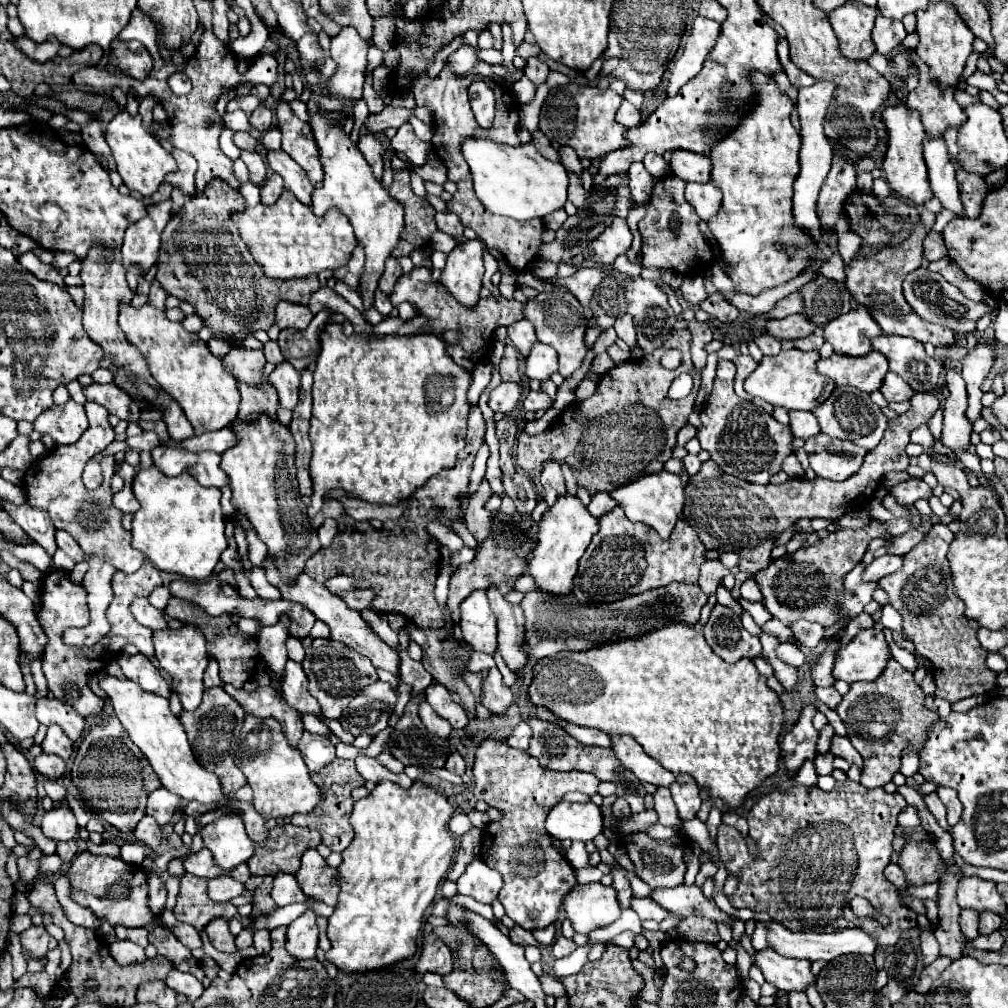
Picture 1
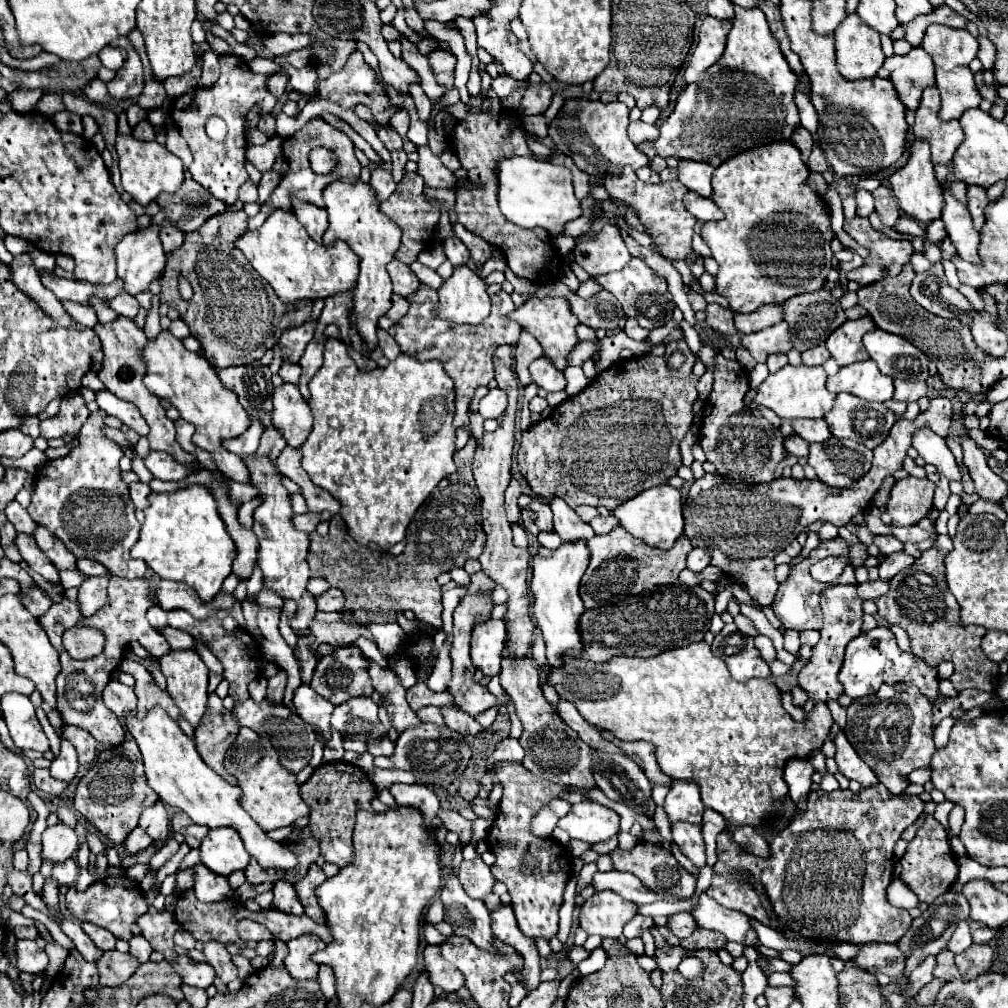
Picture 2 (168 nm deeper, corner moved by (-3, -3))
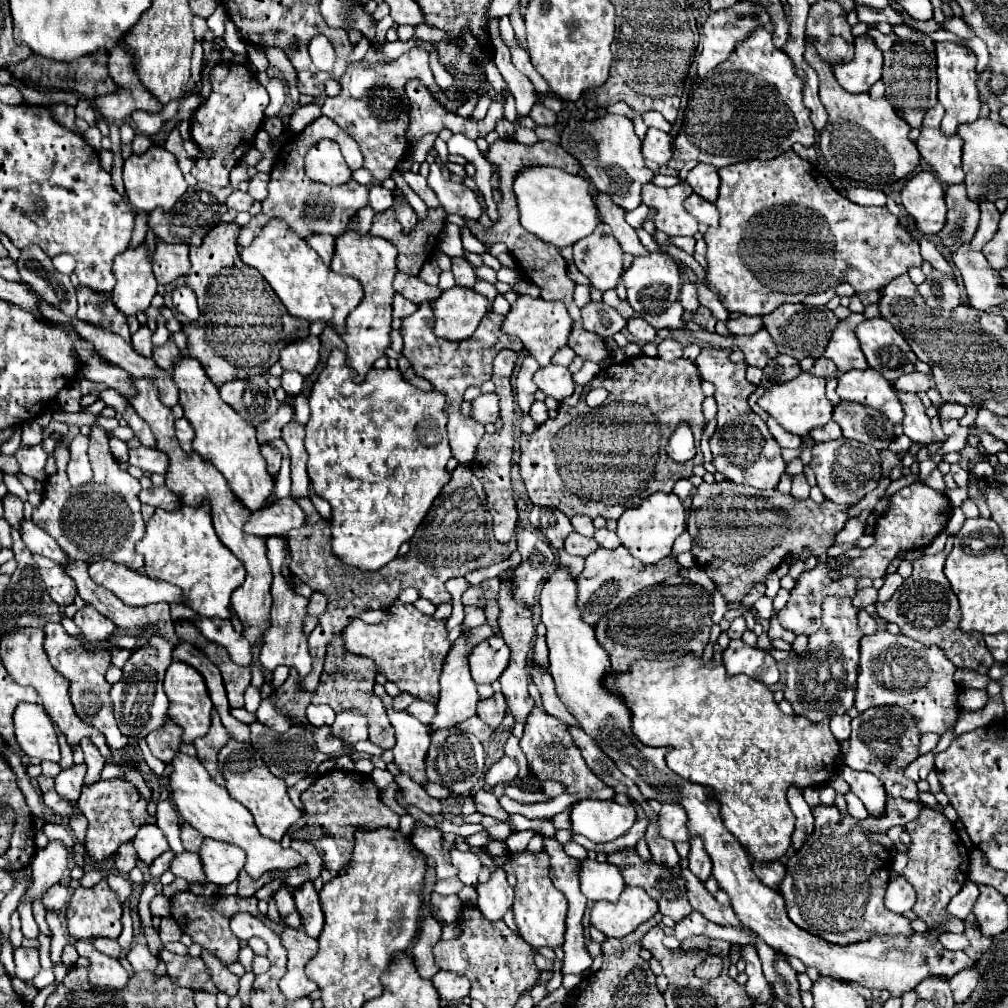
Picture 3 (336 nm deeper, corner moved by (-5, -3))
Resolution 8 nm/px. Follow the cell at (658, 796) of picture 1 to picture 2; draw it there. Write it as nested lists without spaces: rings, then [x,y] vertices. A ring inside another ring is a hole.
[[[673,822],[671,824],[673,842],[681,848],[681,852],[697,866],[705,866],[705,842],[701,836],[701,826],[693,826],[689,822]]]

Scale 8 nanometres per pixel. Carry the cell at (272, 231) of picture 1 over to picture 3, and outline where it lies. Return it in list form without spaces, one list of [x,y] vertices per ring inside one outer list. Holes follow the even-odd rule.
[[[269,220],[259,236],[241,250],[241,260],[263,274],[291,316],[303,318],[307,322],[321,320],[337,334],[343,334],[349,312],[363,300],[363,286],[359,280],[335,274],[331,268],[327,268],[319,254],[315,254],[315,250],[311,250],[305,240],[287,230],[283,220]]]

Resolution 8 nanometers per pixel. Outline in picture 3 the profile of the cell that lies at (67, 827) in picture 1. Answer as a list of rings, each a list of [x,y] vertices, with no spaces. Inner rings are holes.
[[[49,842],[47,848],[37,850],[35,858],[31,858],[33,868],[33,884],[27,888],[27,902],[43,896],[53,884],[61,882],[69,864],[69,850],[61,842]]]

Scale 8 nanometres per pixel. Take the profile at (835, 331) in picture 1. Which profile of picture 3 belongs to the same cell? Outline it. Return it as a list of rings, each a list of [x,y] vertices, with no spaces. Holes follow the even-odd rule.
[[[851,314],[845,320],[839,320],[835,326],[835,332],[831,334],[831,340],[825,348],[825,358],[831,360],[839,372],[847,370],[865,370],[867,360],[863,358],[863,352],[859,348],[859,340],[855,338],[855,326],[863,322],[863,314]]]

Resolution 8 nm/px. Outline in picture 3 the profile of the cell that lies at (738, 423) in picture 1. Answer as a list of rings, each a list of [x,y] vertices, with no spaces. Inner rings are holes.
[[[705,346],[695,360],[695,366],[699,368],[699,374],[703,380],[709,380],[715,384],[715,398],[719,404],[719,414],[717,414],[719,426],[713,438],[709,440],[709,446],[713,452],[713,464],[717,472],[725,474],[731,482],[737,482],[737,484],[749,484],[759,490],[775,488],[779,484],[779,478],[785,472],[785,460],[767,424],[747,404],[749,394],[757,388],[756,385],[745,380],[747,364],[745,362],[735,364],[729,360],[729,354],[725,350]]]

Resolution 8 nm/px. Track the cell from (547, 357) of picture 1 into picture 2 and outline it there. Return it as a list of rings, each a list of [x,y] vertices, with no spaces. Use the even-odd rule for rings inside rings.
[[[541,356],[537,358],[531,366],[531,378],[535,384],[539,384],[541,388],[545,388],[547,392],[557,392],[557,390],[563,390],[565,388],[565,378],[563,378],[563,372],[559,372],[555,368],[555,364],[547,358],[547,356]]]

